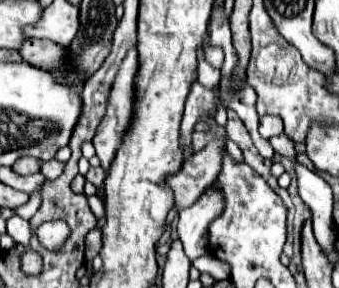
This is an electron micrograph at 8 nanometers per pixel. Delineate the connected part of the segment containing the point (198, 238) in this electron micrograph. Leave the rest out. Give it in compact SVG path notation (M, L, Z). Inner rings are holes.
M210 190L202 194L194 206L186 208L186 212L178 214L178 238L184 244L184 254L190 260L204 256L208 252L206 244L206 224L218 216L218 208L222 208L222 200L218 200L218 192Z

